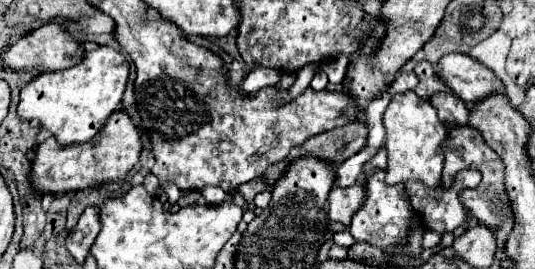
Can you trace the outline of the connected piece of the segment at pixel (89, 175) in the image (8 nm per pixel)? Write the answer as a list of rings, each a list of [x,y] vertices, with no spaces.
[[[115,111],[107,127],[103,127],[103,131],[87,143],[63,147],[57,143],[55,137],[49,137],[45,143],[37,145],[37,151],[35,151],[37,157],[31,165],[31,183],[39,193],[59,195],[59,193],[83,191],[91,185],[123,179],[127,171],[137,163],[141,149],[143,149],[141,133],[133,125],[131,117],[125,111]]]

